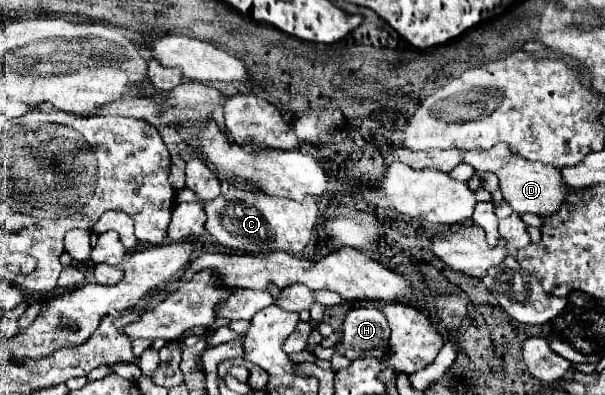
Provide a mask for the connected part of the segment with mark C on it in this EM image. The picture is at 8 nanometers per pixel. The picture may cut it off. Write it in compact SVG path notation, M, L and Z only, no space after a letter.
M221 181L221 195L211 203L203 203L207 221L205 229L213 235L221 245L231 247L241 253L269 253L269 251L285 251L285 253L301 253L309 243L313 229L317 225L317 203L315 199L293 201L293 199L277 199L259 191L243 191L231 185L229 181Z

